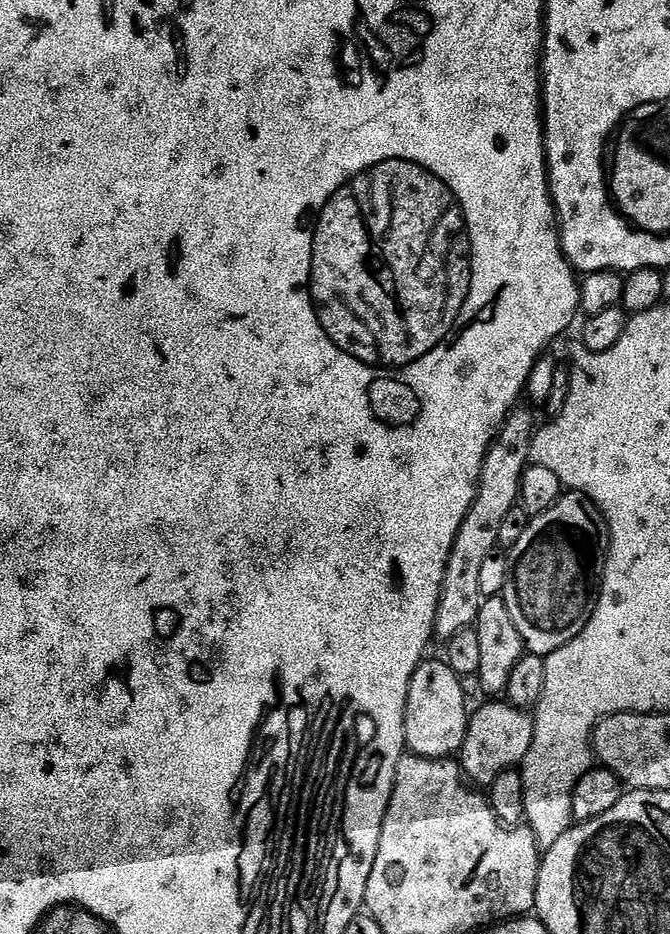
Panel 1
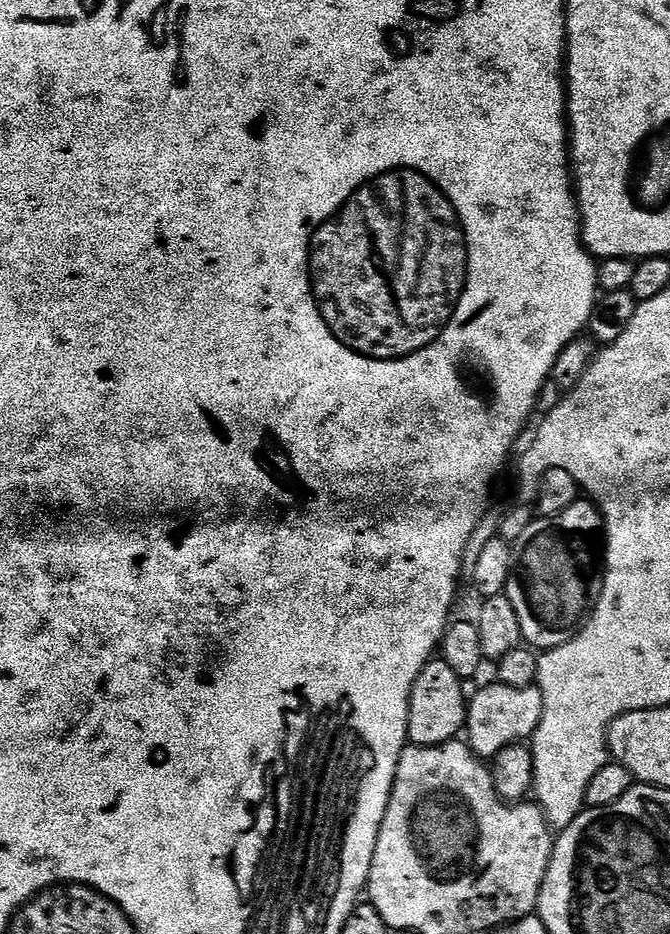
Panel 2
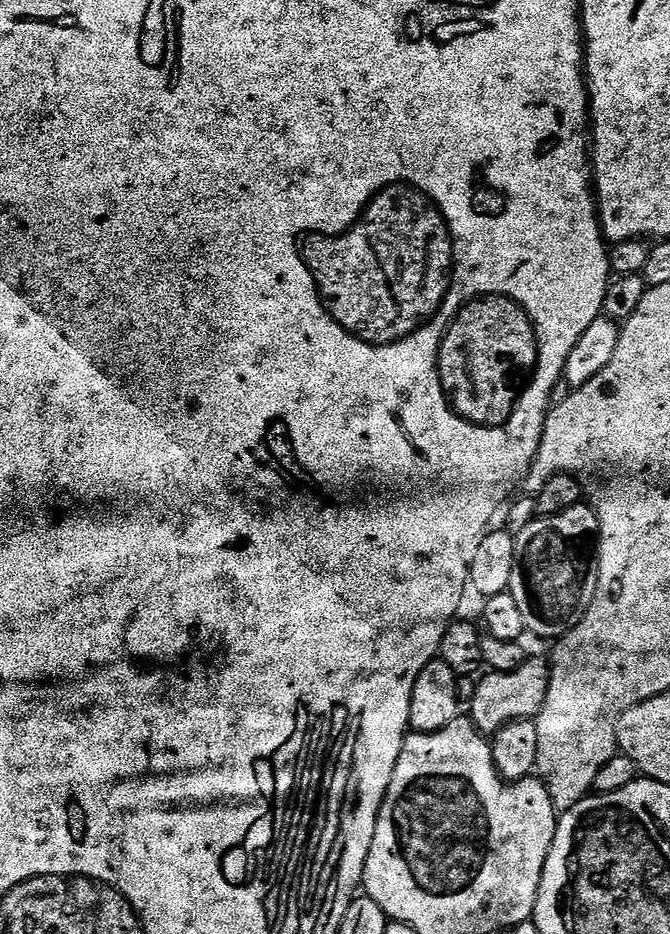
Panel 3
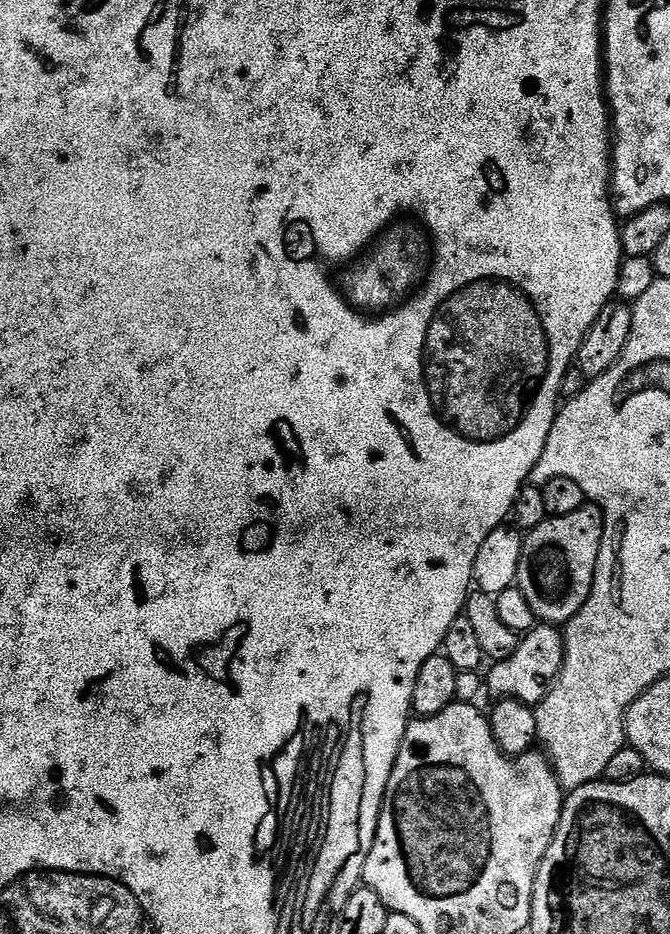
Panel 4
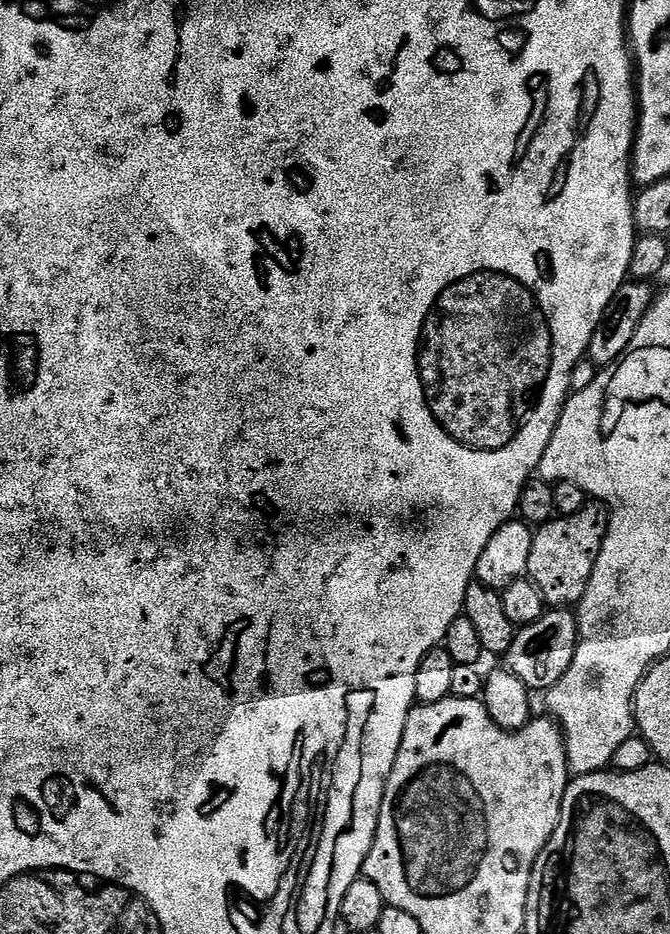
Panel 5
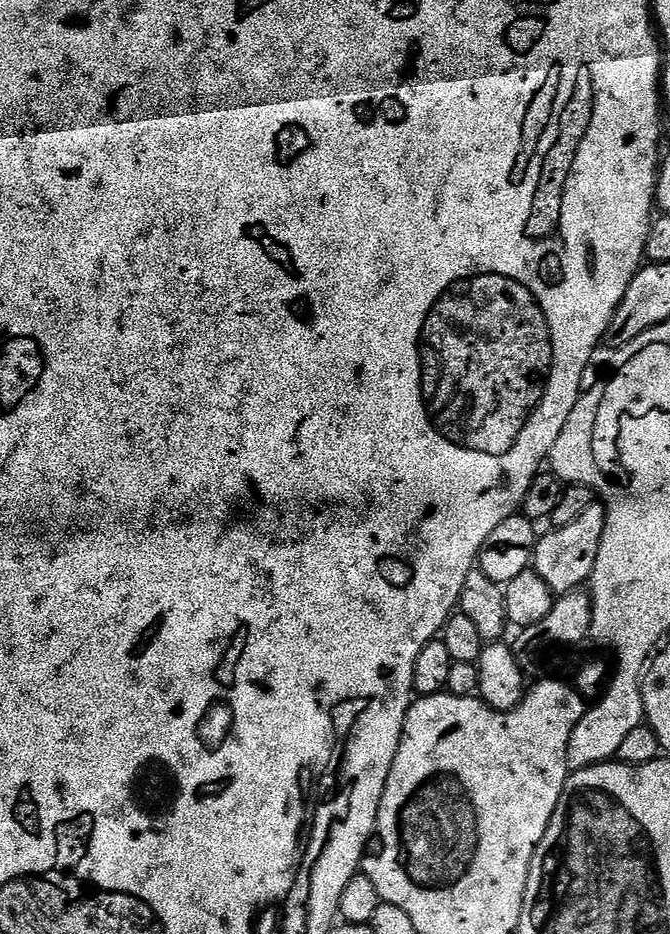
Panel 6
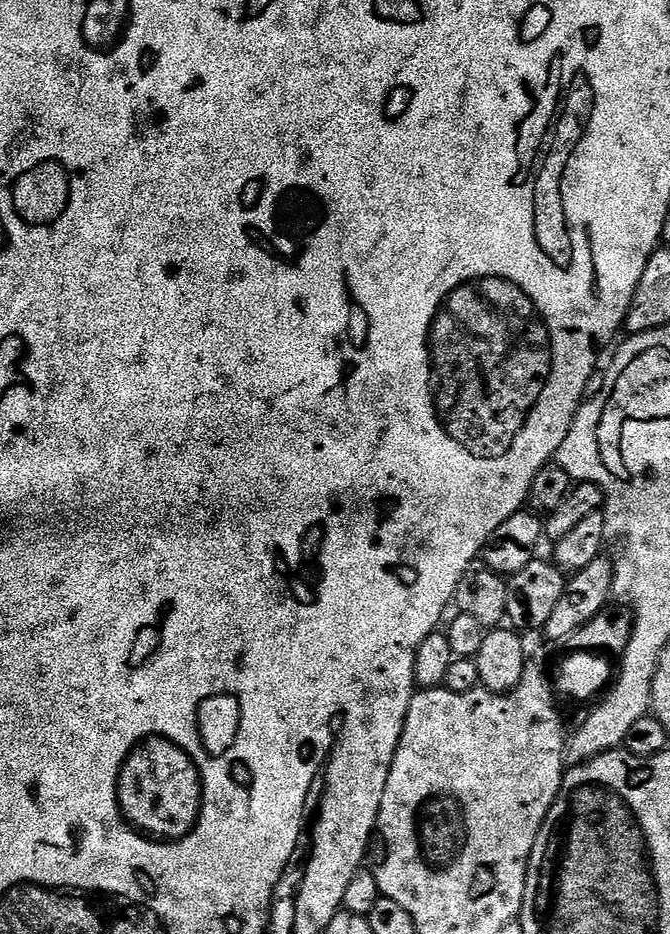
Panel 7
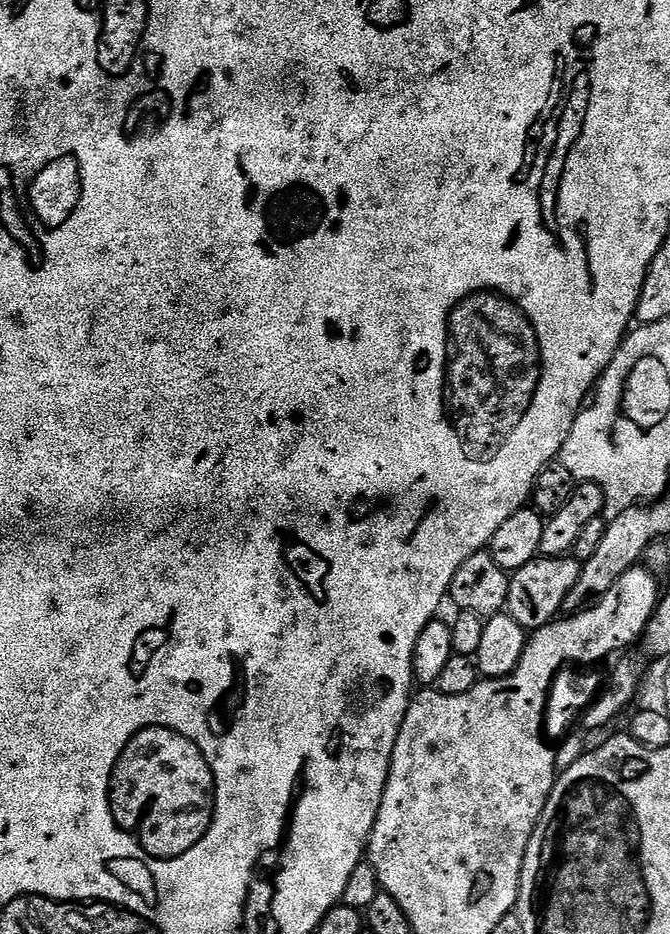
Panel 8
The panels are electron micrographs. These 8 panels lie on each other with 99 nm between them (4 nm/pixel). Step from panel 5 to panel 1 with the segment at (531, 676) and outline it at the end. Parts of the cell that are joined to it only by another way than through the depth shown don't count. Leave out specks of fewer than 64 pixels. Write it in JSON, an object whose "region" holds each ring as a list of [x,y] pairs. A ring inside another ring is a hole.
{"region":[[[500,702],[481,703],[480,707],[471,713],[464,747],[458,753],[458,763],[473,785],[490,786],[503,772],[523,765],[530,750],[530,742],[534,742],[533,717],[525,709],[515,708],[507,702],[496,703]]]}

